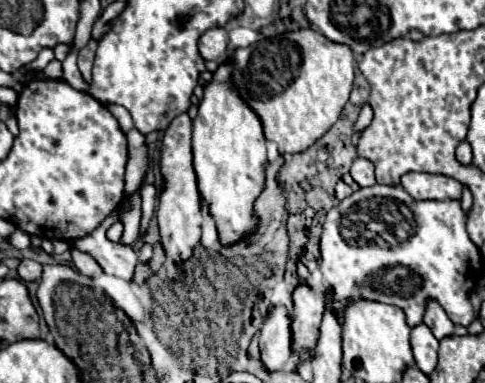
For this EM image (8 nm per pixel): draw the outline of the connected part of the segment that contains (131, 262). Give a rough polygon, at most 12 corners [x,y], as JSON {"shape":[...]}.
{"shape":[[112,212],[92,234],[70,240],[106,274],[130,280],[136,252],[110,242],[106,230],[120,220]]}

